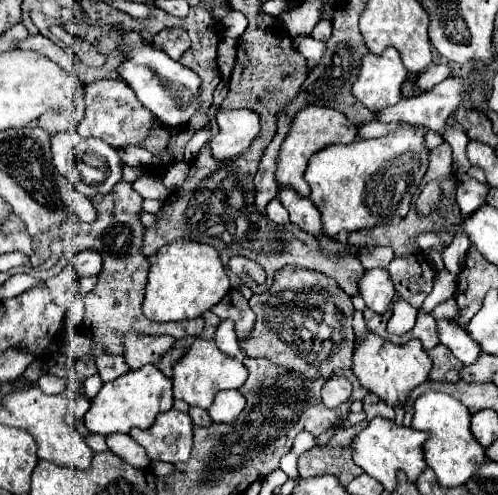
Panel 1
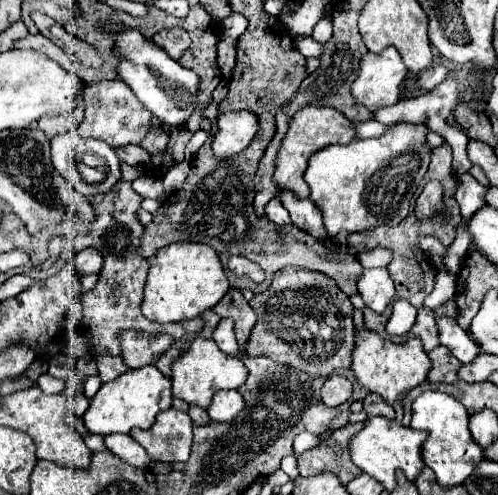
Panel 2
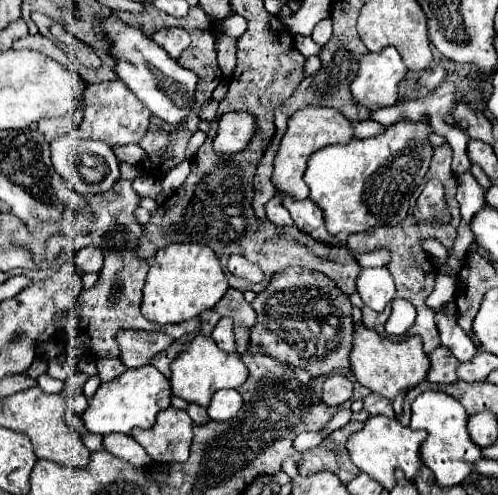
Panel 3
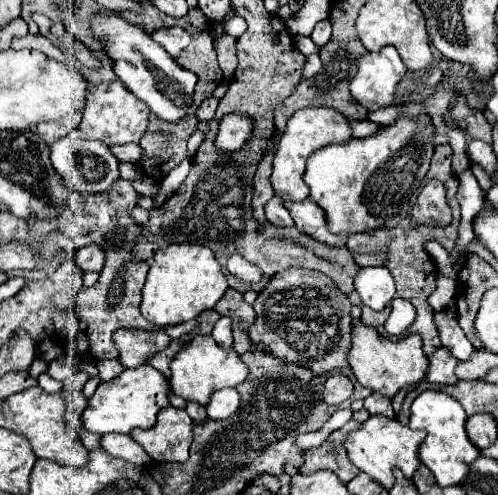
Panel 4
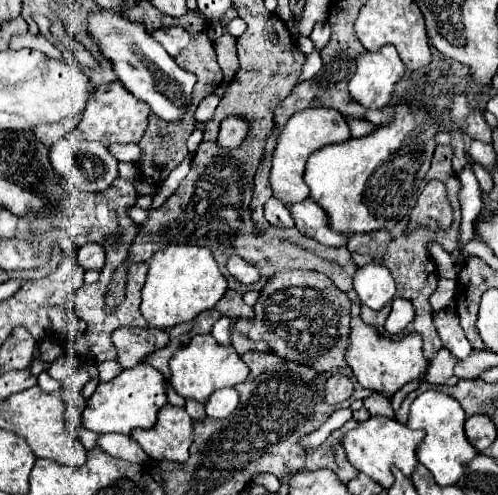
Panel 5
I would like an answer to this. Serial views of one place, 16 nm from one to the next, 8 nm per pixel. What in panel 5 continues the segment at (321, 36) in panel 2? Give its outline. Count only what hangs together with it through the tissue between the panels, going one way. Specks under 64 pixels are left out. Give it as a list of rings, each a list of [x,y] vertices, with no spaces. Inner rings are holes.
[[[324,20],[324,22],[316,24],[314,32],[310,34],[310,40],[314,42],[314,46],[316,46],[316,50],[318,50],[318,52],[326,46],[326,42],[330,40],[330,24],[328,24],[328,20]]]

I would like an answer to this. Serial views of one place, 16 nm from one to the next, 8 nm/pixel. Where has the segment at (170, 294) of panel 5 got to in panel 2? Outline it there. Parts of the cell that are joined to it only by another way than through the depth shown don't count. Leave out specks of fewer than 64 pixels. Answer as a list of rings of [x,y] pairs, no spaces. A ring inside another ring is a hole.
[[[172,242],[158,250],[152,258],[148,282],[144,288],[142,312],[154,322],[180,322],[200,316],[204,310],[216,306],[230,290],[230,282],[218,258],[218,252],[200,242]]]

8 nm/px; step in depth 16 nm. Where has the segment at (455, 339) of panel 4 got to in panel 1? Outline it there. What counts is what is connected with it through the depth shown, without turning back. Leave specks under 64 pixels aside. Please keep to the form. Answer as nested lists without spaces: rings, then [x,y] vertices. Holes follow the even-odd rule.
[[[440,320],[438,336],[440,342],[446,344],[452,350],[452,354],[464,364],[474,364],[476,358],[482,354],[480,346],[456,324],[456,320]]]

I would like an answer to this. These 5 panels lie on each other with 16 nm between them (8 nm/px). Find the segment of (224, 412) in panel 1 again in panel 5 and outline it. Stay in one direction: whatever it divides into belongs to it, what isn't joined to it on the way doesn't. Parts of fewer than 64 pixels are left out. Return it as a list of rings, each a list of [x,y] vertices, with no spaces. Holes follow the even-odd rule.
[[[222,388],[218,392],[214,392],[210,398],[208,398],[208,404],[206,404],[206,414],[210,418],[228,418],[240,404],[240,396],[234,388]]]

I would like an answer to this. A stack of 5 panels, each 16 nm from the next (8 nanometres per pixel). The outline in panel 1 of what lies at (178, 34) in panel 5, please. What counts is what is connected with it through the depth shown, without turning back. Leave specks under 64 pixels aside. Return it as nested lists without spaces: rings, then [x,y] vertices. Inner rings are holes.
[[[172,28],[172,30],[158,32],[152,44],[154,48],[160,48],[168,56],[172,56],[172,60],[180,60],[182,54],[190,48],[190,38],[188,32],[184,32],[182,28]]]

